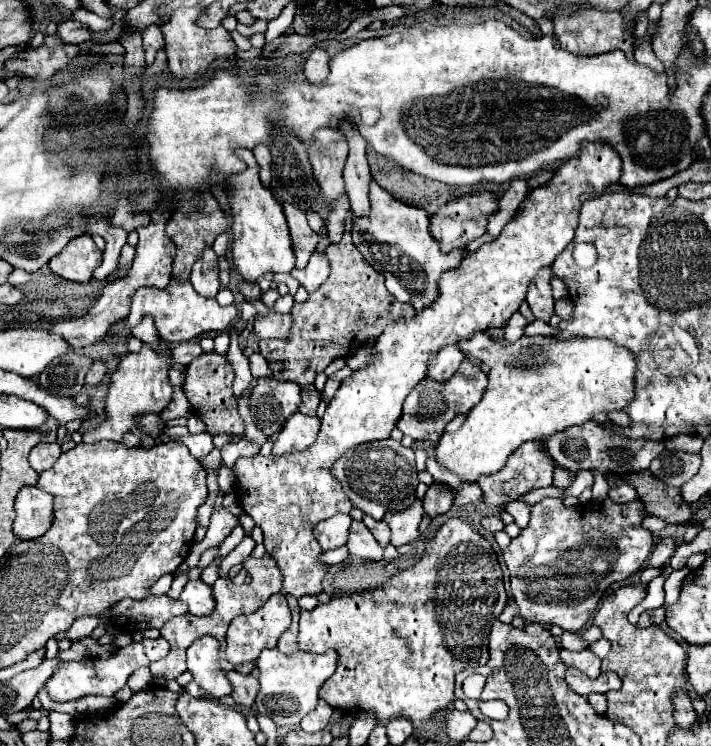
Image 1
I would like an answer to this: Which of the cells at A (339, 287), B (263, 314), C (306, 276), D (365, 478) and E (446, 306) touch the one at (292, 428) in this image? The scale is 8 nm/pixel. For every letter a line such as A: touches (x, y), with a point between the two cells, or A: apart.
A: touches (306, 413)
B: apart
C: apart
D: apart
E: touches (301, 449)

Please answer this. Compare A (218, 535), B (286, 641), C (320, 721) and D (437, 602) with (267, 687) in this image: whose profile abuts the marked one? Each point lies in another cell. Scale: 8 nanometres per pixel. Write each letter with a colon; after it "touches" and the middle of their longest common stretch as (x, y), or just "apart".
A: apart
B: touches (286, 653)
C: touches (308, 713)
D: touches (334, 670)

